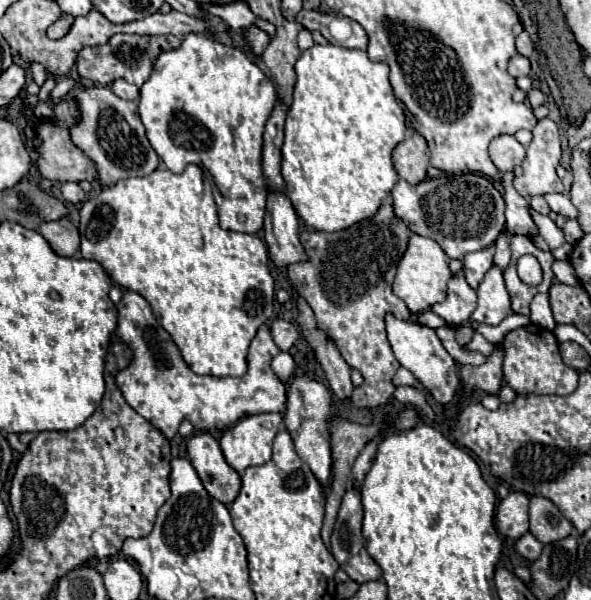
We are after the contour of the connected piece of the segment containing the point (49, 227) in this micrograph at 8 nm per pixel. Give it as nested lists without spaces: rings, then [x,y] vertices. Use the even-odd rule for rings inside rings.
[[[62,217],[58,221],[42,223],[38,231],[52,245],[52,249],[58,255],[64,255],[64,257],[76,257],[78,255],[80,235],[78,235],[76,225],[68,217]]]

